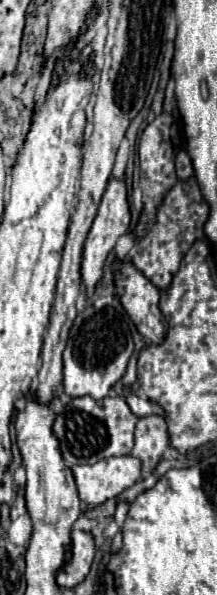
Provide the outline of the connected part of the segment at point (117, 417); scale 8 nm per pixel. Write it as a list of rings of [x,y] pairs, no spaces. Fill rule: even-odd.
[[[85,395],[85,397],[71,399],[65,405],[65,409],[55,417],[51,429],[59,441],[65,465],[73,467],[73,465],[93,465],[107,457],[129,455],[133,449],[133,431],[137,421],[139,417],[131,413],[123,397],[115,397],[115,399],[103,397],[95,401]]]

